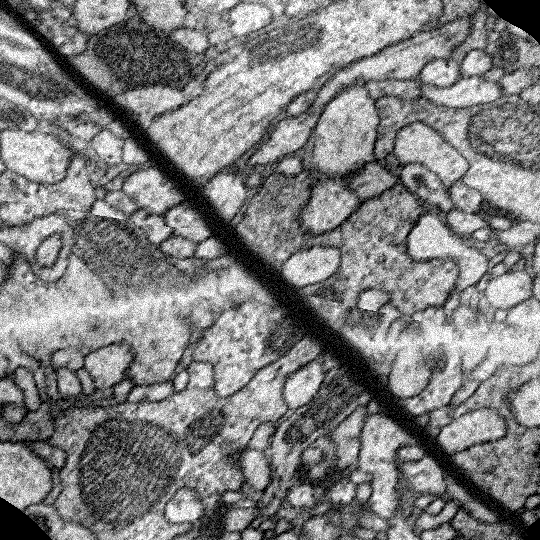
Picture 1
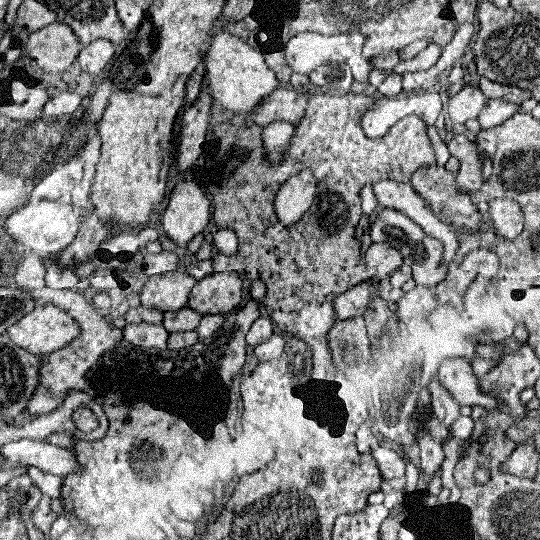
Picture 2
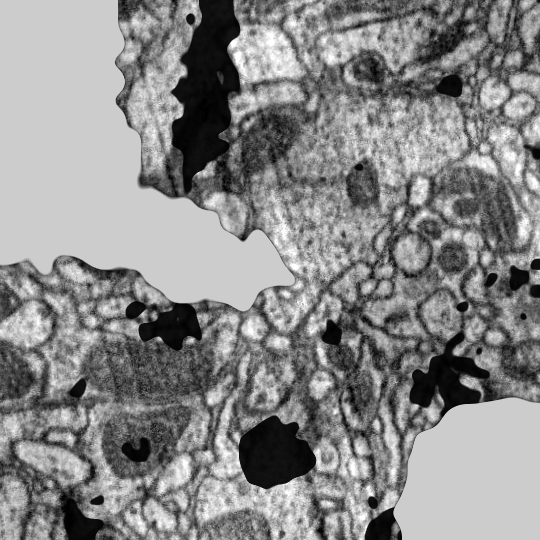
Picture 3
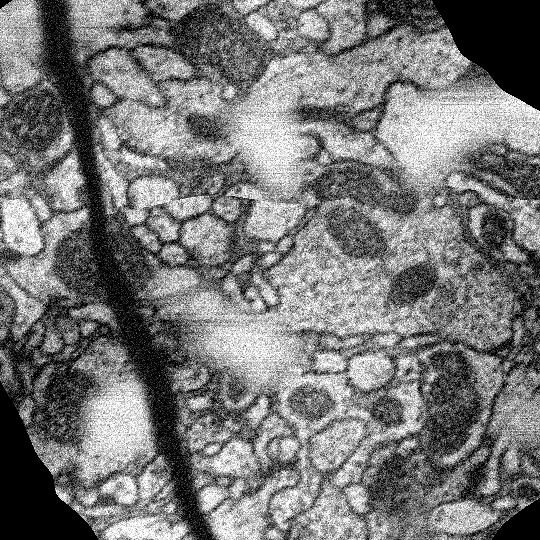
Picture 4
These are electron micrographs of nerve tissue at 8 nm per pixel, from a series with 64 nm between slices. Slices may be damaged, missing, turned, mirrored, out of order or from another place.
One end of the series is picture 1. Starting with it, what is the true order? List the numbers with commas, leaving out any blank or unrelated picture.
1, 2, 3, 4

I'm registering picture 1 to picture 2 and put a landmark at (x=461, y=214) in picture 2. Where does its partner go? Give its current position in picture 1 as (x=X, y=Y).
(x=504, y=375)

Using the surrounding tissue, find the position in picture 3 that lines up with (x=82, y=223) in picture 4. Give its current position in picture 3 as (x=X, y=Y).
(x=98, y=421)

